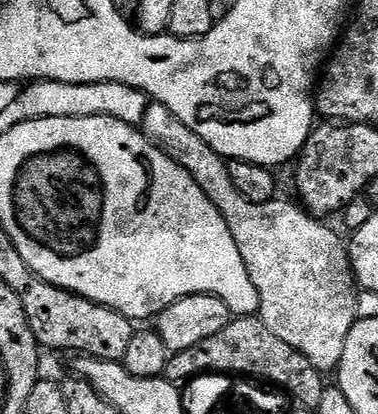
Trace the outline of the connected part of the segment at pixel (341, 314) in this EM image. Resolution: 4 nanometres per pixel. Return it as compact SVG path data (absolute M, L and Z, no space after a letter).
M151 101L144 112L144 120L140 123L142 134L160 152L168 155L173 162L180 164L200 184L204 196L216 204L220 216L224 216L224 224L228 224L228 232L232 232L232 240L236 240L236 248L240 248L240 257L244 259L244 264L248 268L248 276L252 276L252 284L256 284L256 292L260 292L260 308L257 317L261 318L262 323L284 344L292 344L296 352L308 356L317 370L323 372L337 371L340 360L344 356L344 344L352 332L354 323L359 321L358 317L358 296L359 287L356 285L354 269L350 263L350 251L347 243L342 242L342 238L333 230L326 226L325 221L311 216L301 205L293 201L282 202L275 200L268 204L252 204L236 192L236 184L232 184L232 176L228 176L226 167L227 159L220 157L216 151L188 124L184 124L164 104Z

